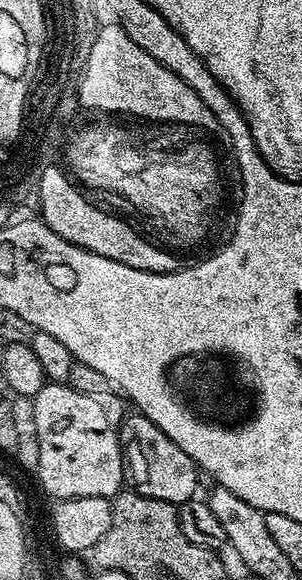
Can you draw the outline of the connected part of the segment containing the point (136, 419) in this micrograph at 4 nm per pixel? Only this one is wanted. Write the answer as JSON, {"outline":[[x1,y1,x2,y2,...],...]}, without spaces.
{"outline":[[133,414,123,422,122,428,117,429,119,440,122,442,122,458,128,480,132,483,133,491,144,494,148,498,163,500,175,506,181,506,188,500,195,499,199,491,198,478,200,469,156,422,152,422,147,416]]}

